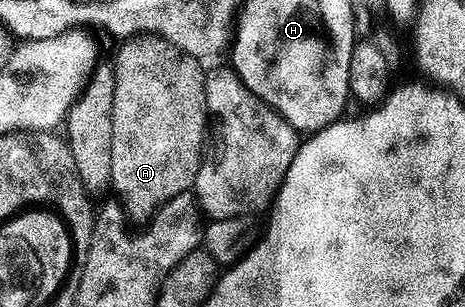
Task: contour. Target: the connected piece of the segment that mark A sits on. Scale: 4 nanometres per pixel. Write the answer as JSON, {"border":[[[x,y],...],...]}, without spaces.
{"border":[[[134,36],[125,40],[116,53],[114,68],[114,147],[110,147],[112,160],[113,190],[117,189],[119,200],[131,218],[151,218],[174,195],[189,192],[195,186],[196,176],[206,156],[206,134],[210,118],[206,107],[204,79],[206,69],[199,60],[183,53],[176,46],[158,36]]]}

